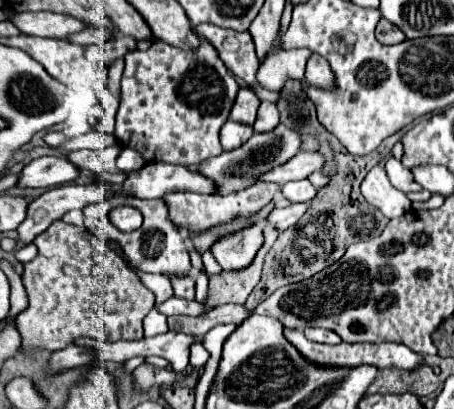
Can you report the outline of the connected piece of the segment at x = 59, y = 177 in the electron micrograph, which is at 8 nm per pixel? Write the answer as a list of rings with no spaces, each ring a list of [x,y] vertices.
[[[39,157],[23,167],[17,187],[57,187],[77,179],[79,171],[65,157]]]

